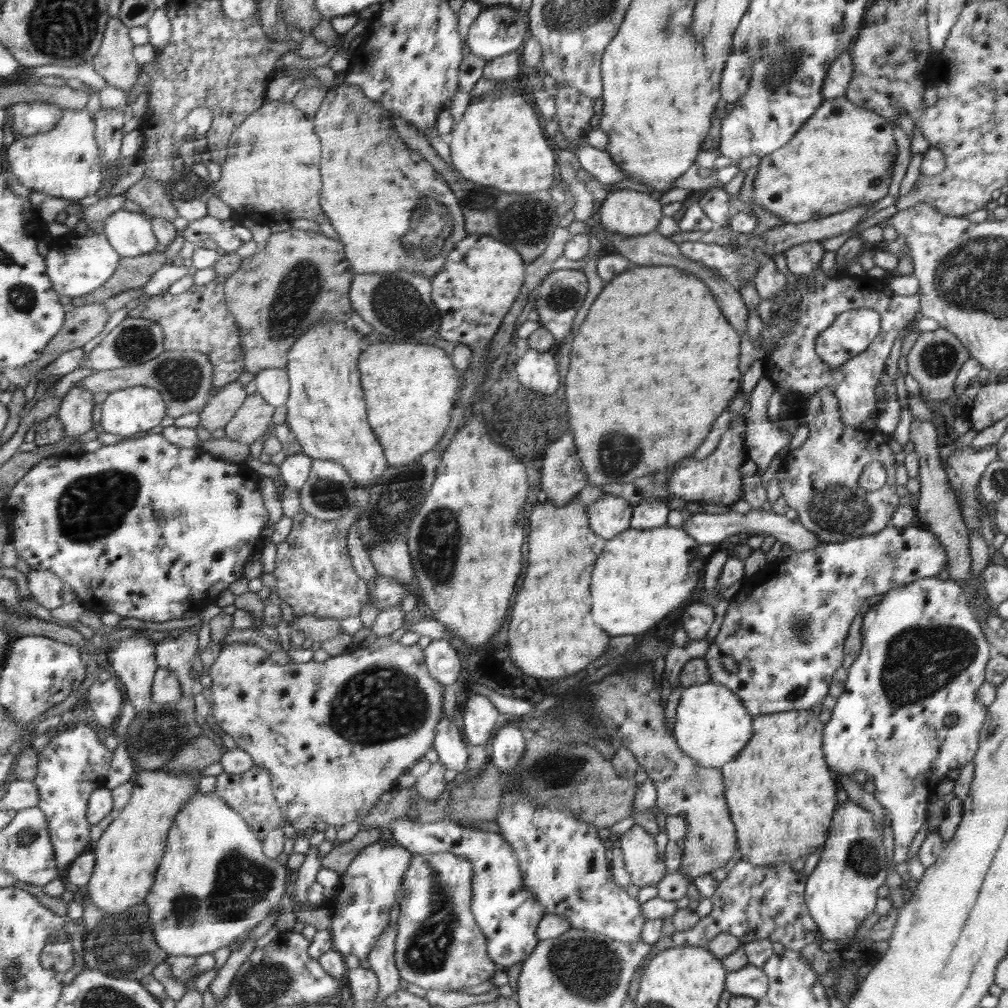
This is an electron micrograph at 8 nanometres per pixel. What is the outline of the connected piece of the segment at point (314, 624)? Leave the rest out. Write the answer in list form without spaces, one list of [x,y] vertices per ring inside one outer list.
[[[312,615],[299,616],[290,624],[291,630],[302,630],[307,640],[320,641],[330,640],[343,633],[342,623],[336,618],[322,618]]]

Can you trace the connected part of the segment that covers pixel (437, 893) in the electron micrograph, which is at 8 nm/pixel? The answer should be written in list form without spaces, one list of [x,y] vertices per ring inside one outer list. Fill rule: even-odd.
[[[438,852],[436,854],[428,853],[415,853],[412,857],[411,869],[408,870],[406,877],[404,878],[404,894],[400,894],[400,914],[398,916],[396,941],[395,941],[395,965],[397,966],[399,975],[402,980],[406,980],[409,984],[416,984],[420,988],[437,988],[444,991],[457,991],[464,986],[470,988],[470,986],[478,986],[486,980],[491,980],[494,976],[494,961],[492,958],[488,958],[489,940],[487,936],[483,934],[482,927],[476,924],[470,906],[472,906],[472,875],[474,875],[474,869],[472,869],[472,863],[470,858],[465,856],[459,856],[452,854],[451,852]]]

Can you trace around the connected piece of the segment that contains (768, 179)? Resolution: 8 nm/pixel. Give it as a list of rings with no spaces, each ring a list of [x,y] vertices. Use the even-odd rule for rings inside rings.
[[[845,96],[823,101],[810,120],[782,149],[762,157],[753,181],[753,201],[778,215],[786,223],[808,222],[842,213],[856,206],[877,203],[888,194],[888,186],[892,180],[892,162],[896,157],[892,124],[886,117],[876,114],[876,111],[856,106]]]

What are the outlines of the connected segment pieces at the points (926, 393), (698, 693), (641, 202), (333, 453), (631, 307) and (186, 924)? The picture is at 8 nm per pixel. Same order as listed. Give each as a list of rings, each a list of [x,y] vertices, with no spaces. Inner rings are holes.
[[[939,327],[936,330],[919,334],[915,344],[906,355],[907,373],[916,379],[922,393],[920,398],[926,402],[942,404],[954,395],[955,378],[960,367],[971,357],[960,339],[949,330]]]
[[[711,680],[682,690],[673,733],[687,755],[703,767],[722,768],[746,748],[753,732],[753,717],[743,701],[727,686]]]
[[[612,190],[601,204],[602,226],[609,233],[631,237],[656,231],[662,206],[656,196],[634,190]]]
[[[319,322],[308,329],[291,348],[290,360],[286,366],[289,380],[289,398],[286,402],[288,416],[286,424],[303,449],[304,454],[313,460],[330,460],[340,463],[350,476],[350,481],[358,487],[372,488],[378,479],[388,470],[386,460],[382,456],[382,446],[376,440],[372,428],[366,422],[366,404],[360,388],[360,372],[358,372],[358,356],[362,348],[358,346],[360,334],[354,332],[354,326],[348,323]]]
[[[638,266],[634,270],[628,270],[614,278],[614,284],[608,282],[604,290],[598,294],[598,300],[594,300],[590,314],[586,316],[584,324],[578,328],[578,334],[572,340],[572,354],[570,354],[570,372],[564,378],[566,386],[566,404],[570,412],[570,432],[576,434],[576,446],[579,447],[580,458],[583,459],[584,470],[593,484],[615,485],[627,483],[646,477],[646,474],[654,475],[658,470],[664,470],[670,464],[678,464],[678,460],[686,456],[691,457],[694,450],[704,442],[704,436],[710,432],[710,424],[724,412],[724,408],[730,404],[730,400],[740,390],[740,370],[738,370],[738,356],[740,356],[740,337],[736,330],[726,322],[722,316],[712,292],[708,286],[698,280],[696,276],[682,272],[675,266]]]
[[[198,791],[176,817],[155,889],[146,902],[146,906],[152,908],[150,925],[154,925],[151,930],[156,934],[158,945],[169,955],[192,957],[230,947],[276,908],[284,896],[287,869],[278,858],[267,858],[262,839],[226,798],[216,791],[208,795]]]

